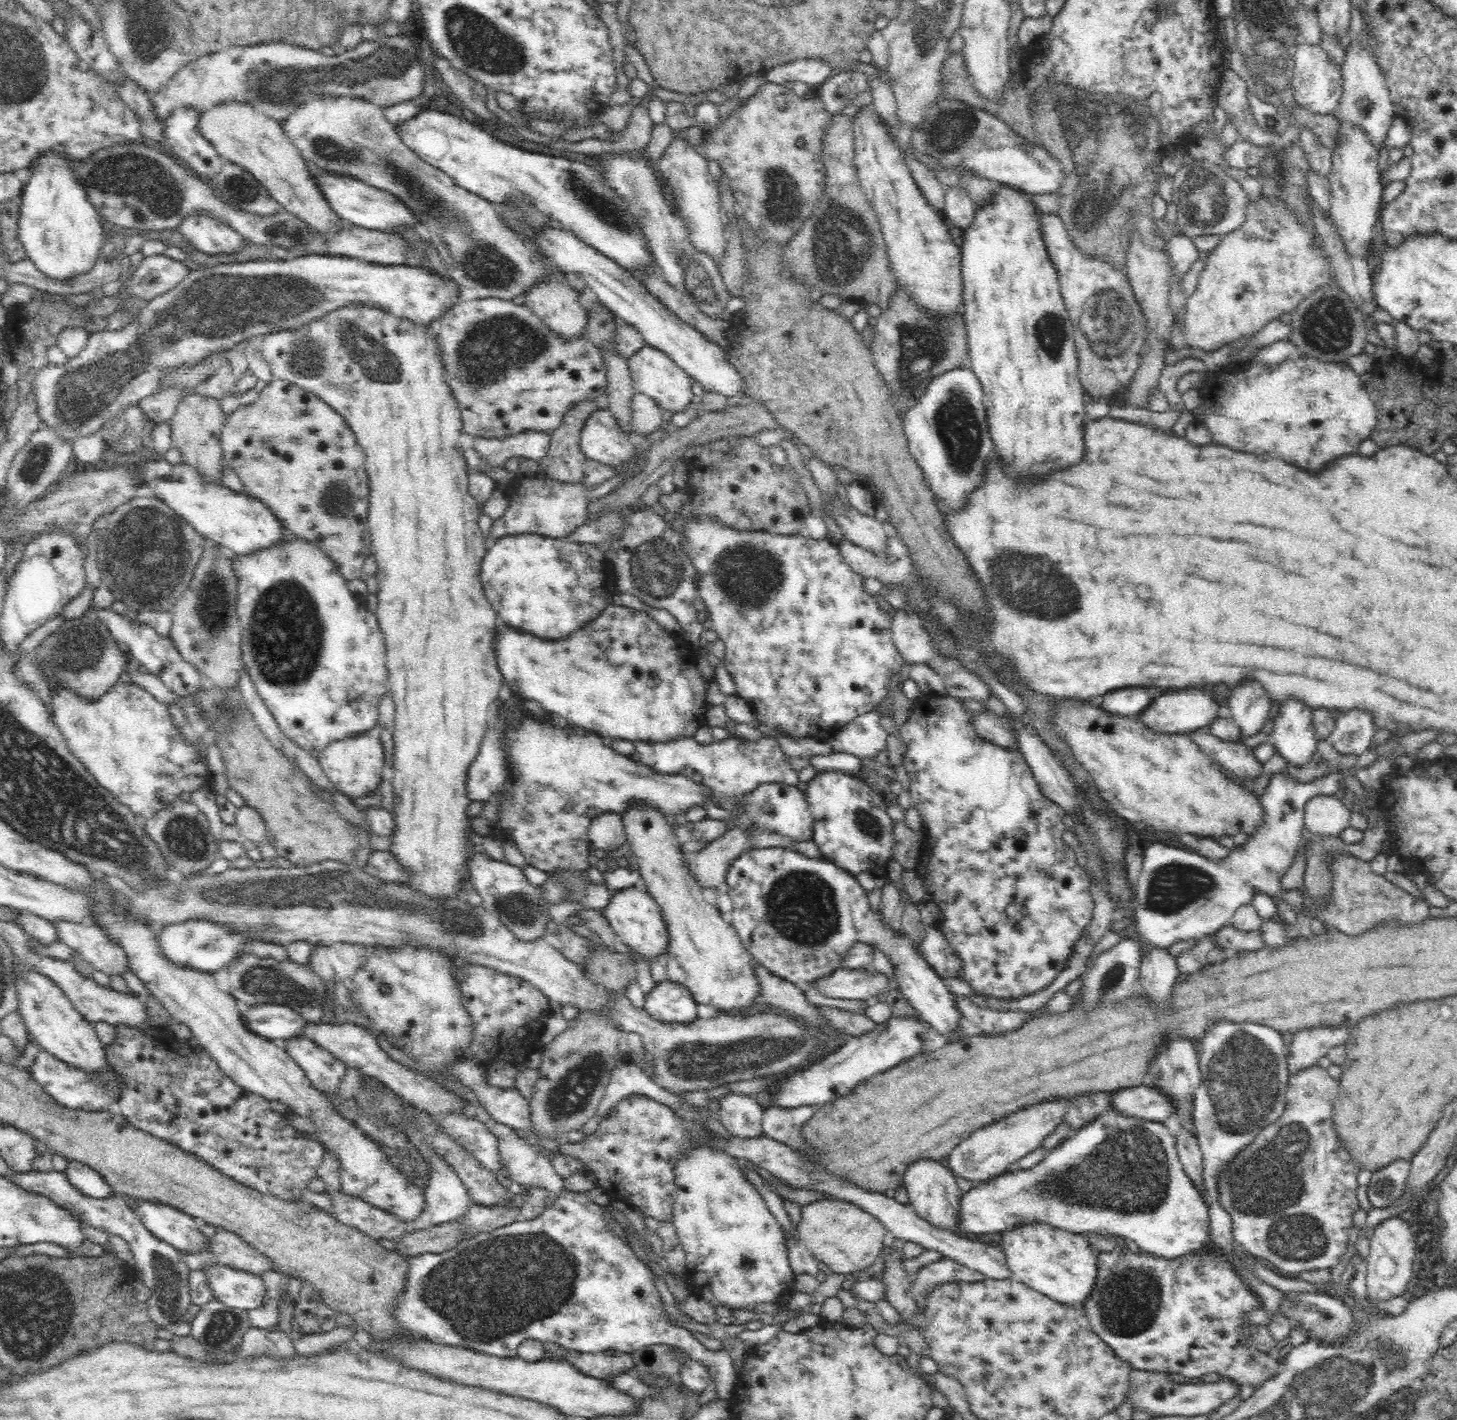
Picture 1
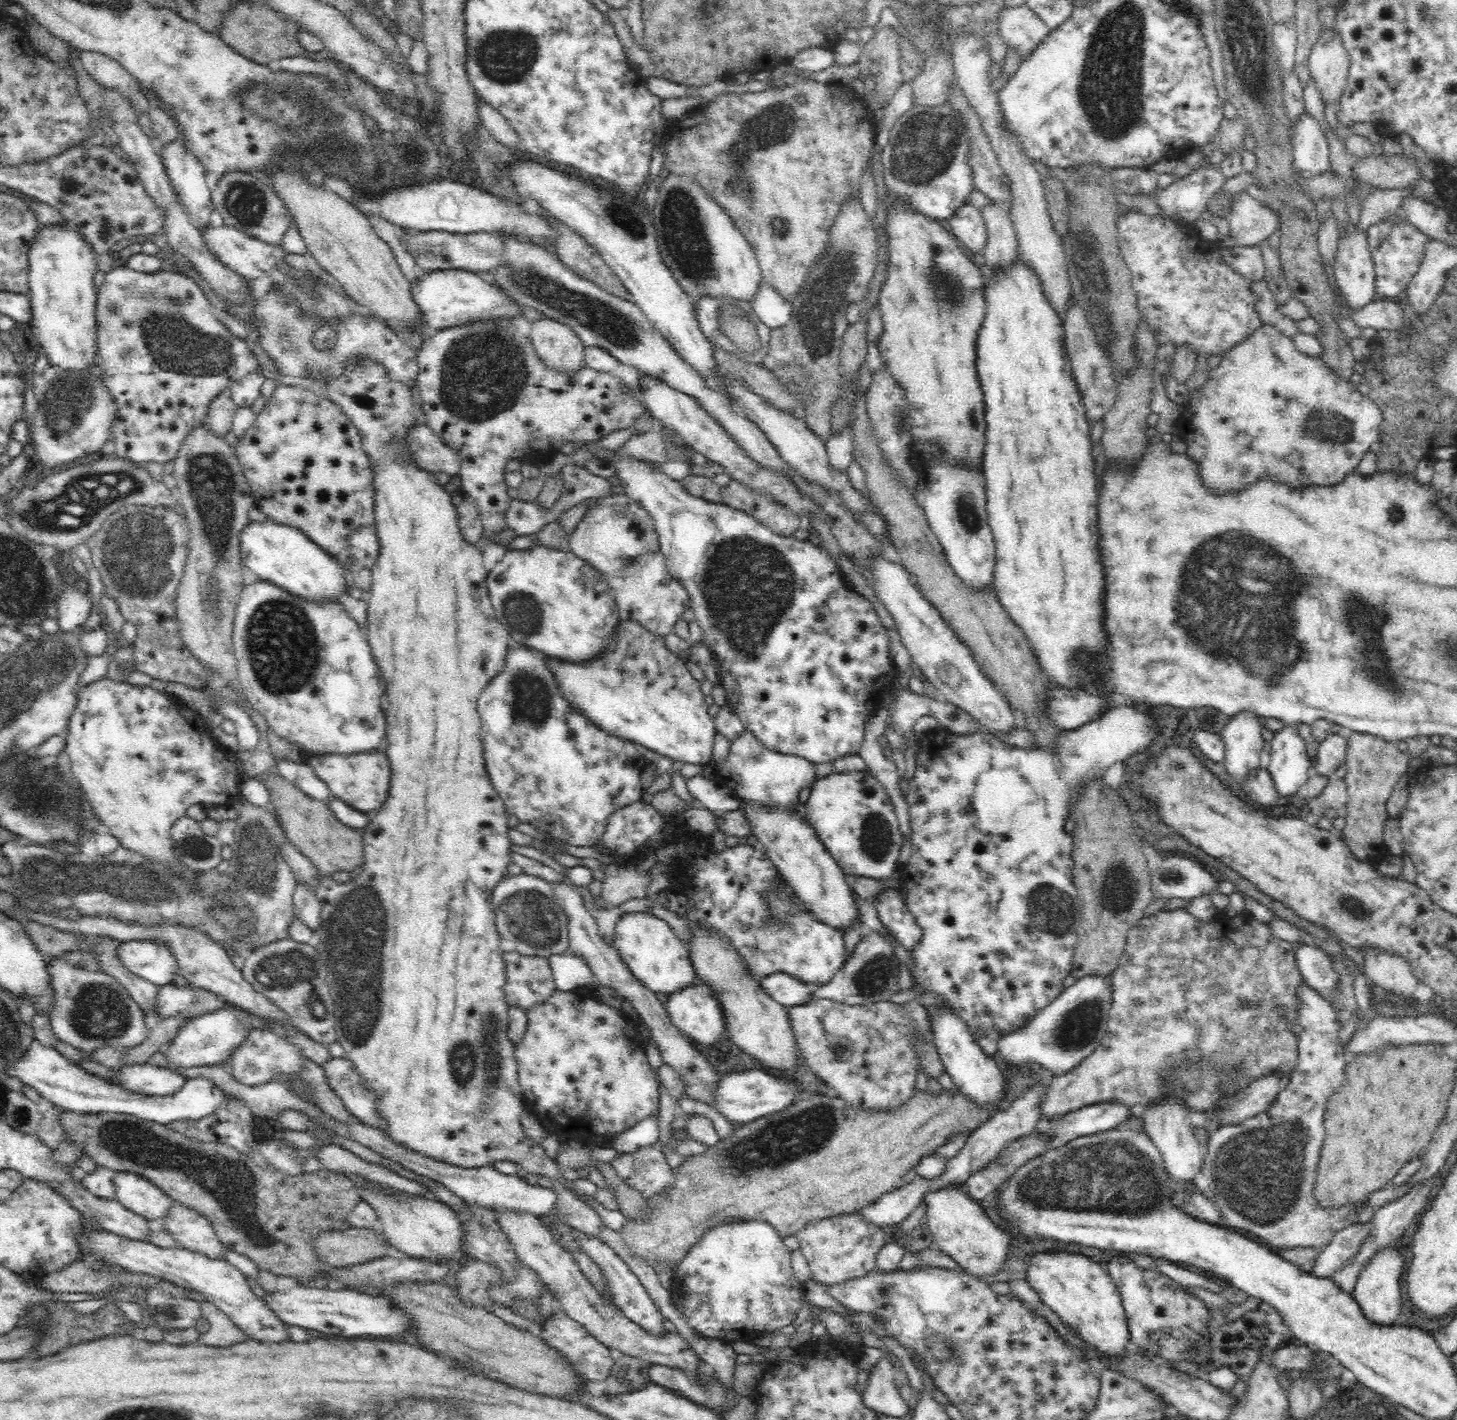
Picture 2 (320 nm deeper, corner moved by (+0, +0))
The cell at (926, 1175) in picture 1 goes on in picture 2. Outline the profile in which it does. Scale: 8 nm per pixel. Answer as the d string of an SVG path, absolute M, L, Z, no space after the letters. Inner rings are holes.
M946 1187L930 1188L922 1194L923 1217L928 1224L935 1247L948 1253L971 1274L996 1273L1009 1256L1007 1233L988 1218L977 1200L966 1194L960 1188Z

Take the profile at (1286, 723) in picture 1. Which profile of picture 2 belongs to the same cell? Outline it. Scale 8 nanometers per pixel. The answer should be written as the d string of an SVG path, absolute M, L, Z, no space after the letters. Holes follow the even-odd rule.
M1285 724L1274 732L1271 741L1268 769L1281 796L1302 792L1313 773L1310 766L1313 761L1298 727Z

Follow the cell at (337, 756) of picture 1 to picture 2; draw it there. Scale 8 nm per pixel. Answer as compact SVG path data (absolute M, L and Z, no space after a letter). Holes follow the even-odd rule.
M377 748L352 754L314 755L305 759L316 776L328 785L334 796L346 802L350 807L368 813L386 801L391 770L386 753Z

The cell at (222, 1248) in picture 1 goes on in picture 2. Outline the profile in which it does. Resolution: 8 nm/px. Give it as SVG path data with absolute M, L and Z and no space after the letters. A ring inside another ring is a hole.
M175 1203L163 1226L185 1249L205 1254L212 1260L226 1261L229 1248L222 1242L213 1224L194 1210Z

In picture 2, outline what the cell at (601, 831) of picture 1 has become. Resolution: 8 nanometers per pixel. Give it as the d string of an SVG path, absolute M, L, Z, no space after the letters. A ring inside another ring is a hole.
M529 648L509 651L504 674L480 694L477 701L481 720L483 757L498 797L503 801L506 816L516 816L520 823L530 823L540 836L570 846L594 846L601 843L609 825L609 818L626 807L641 801L643 786L636 744L609 736L598 729L559 697L554 678L543 666L544 654Z

